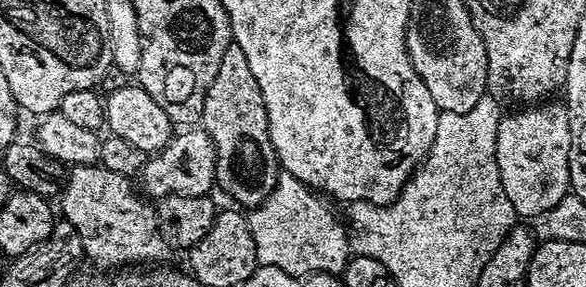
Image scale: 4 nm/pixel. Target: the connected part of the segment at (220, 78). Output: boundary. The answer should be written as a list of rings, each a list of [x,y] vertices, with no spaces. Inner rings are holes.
[[[234,43],[226,47],[222,55],[222,63],[218,63],[218,75],[214,75],[214,83],[206,91],[206,103],[202,128],[210,135],[216,145],[216,185],[224,193],[233,197],[240,207],[255,207],[267,199],[264,189],[260,193],[248,193],[248,189],[240,189],[232,177],[232,161],[277,161],[276,152],[270,143],[268,116],[262,99],[262,91],[258,87],[258,79],[254,79],[254,71],[250,71],[250,62],[242,52],[242,47]],[[224,153],[232,153],[232,157],[224,157]]]

